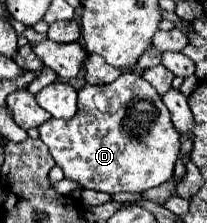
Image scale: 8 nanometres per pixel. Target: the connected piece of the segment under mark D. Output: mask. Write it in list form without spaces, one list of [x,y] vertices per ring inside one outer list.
[[[123,73],[107,85],[85,85],[79,89],[79,109],[71,119],[49,119],[39,125],[39,137],[49,147],[51,157],[63,169],[65,177],[79,183],[83,189],[103,193],[145,193],[173,177],[173,167],[179,157],[179,133],[173,127],[171,113],[161,101],[161,95],[151,83],[135,73]]]

